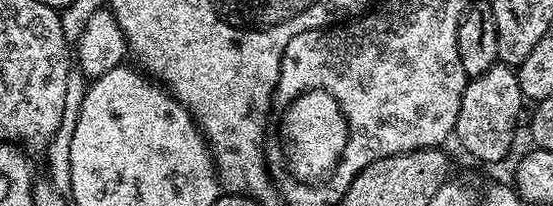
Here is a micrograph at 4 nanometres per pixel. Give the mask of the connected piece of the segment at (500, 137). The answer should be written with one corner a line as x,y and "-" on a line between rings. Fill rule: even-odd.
496,63
486,74
473,76
469,79
466,90
462,94
462,106
458,106
458,122
454,133
455,139
460,139
460,144
476,160
484,164
496,164
508,156
512,143
516,140
516,123
520,120
520,111
526,107
526,101
515,71
509,65

